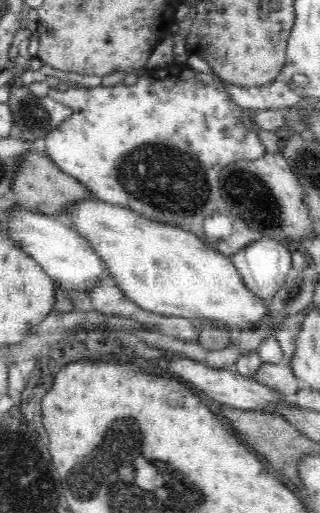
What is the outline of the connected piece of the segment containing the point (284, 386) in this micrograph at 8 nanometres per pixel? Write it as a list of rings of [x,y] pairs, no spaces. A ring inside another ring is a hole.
[[[262,362],[252,374],[252,378],[292,398],[304,386],[304,383],[293,374],[290,365],[283,363]]]

